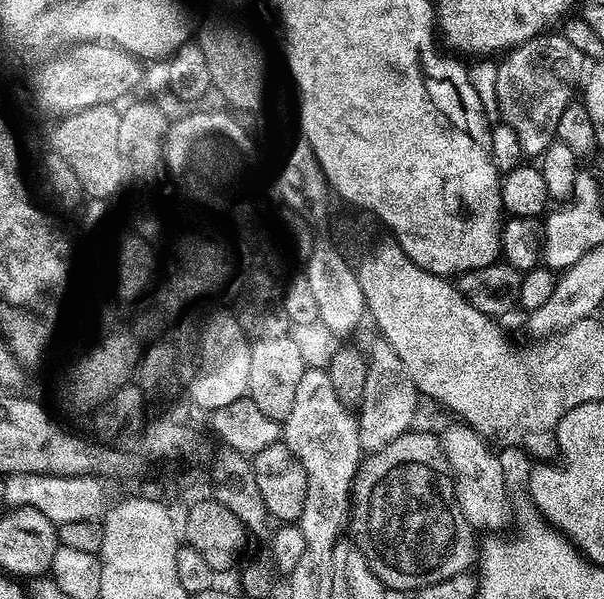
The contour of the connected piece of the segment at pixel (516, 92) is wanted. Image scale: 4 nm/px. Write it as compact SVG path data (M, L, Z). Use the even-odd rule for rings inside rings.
M544 32L535 38L528 39L515 49L510 49L504 57L505 61L498 63L498 81L496 83L496 100L498 113L504 123L512 126L519 137L526 157L540 157L546 151L548 145L553 143L556 137L560 115L567 106L574 101L575 90L580 87L582 78L587 68L587 57L581 50L568 42L560 33Z

